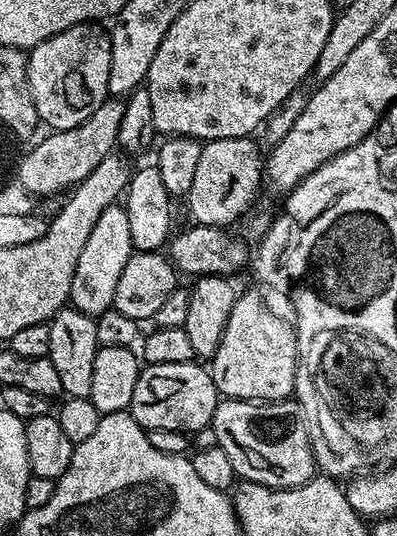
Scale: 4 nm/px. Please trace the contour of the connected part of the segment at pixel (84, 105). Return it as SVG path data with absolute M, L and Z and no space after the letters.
M96 23L71 24L67 30L39 42L39 46L28 49L29 89L35 102L37 119L42 125L50 124L53 130L74 128L83 123L109 96L107 74L111 70L111 42L106 29L96 28Z

